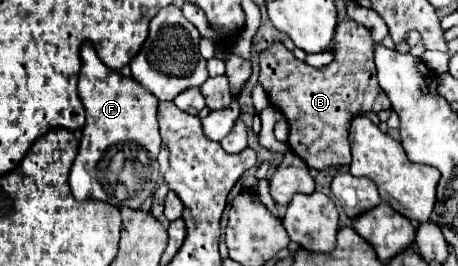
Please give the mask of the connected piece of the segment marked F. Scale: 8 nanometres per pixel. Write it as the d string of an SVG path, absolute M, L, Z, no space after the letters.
M85 42L81 46L81 72L79 72L79 98L85 106L87 120L83 126L83 136L79 142L77 158L73 160L71 172L69 172L69 186L71 194L77 200L103 200L117 208L129 206L139 208L143 200L147 200L157 186L159 180L159 164L157 154L161 150L161 138L159 138L159 126L157 126L157 98L149 94L143 86L137 86L133 78L125 78L123 74L109 70L99 56L95 54L95 48L91 42Z

